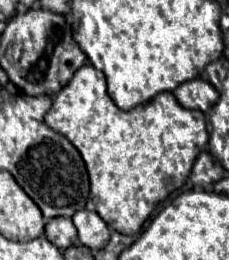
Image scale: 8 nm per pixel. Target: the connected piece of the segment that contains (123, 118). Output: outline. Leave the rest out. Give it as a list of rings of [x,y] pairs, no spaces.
[[[91,64],[81,66],[73,74],[69,84],[55,96],[53,106],[45,116],[45,124],[51,130],[63,134],[79,150],[91,182],[87,208],[95,210],[105,220],[105,224],[119,234],[137,234],[141,230],[143,222],[149,218],[155,206],[163,202],[173,190],[183,186],[185,178],[191,172],[193,160],[207,146],[209,140],[203,112],[179,106],[171,92],[161,92],[147,104],[135,106],[127,112],[117,108],[107,94],[103,72],[93,68]]]

